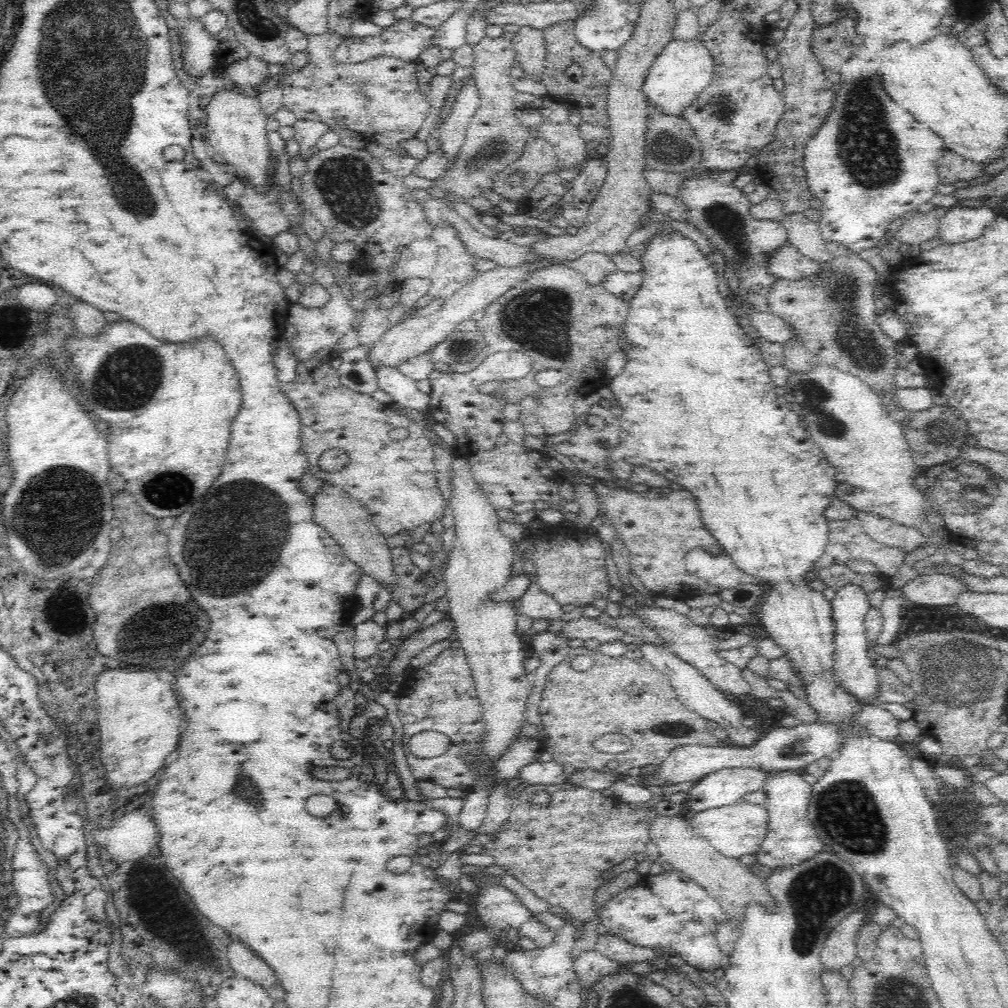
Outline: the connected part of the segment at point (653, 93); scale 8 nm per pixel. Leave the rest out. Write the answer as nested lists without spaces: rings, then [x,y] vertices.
[[[672,39],[656,57],[642,85],[642,93],[648,106],[658,109],[665,116],[683,118],[684,110],[694,106],[694,101],[710,86],[713,66],[709,49],[699,39]]]

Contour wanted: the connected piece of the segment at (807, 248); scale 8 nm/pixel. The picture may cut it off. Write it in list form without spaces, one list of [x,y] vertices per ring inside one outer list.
[[[792,212],[785,215],[781,223],[786,229],[787,241],[802,256],[818,263],[824,263],[831,258],[817,221],[808,219],[802,213]]]

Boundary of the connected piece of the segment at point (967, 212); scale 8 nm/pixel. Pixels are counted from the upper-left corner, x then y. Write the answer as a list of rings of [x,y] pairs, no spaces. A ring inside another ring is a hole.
[[[984,206],[951,208],[940,219],[937,237],[945,246],[954,246],[954,244],[977,239],[996,217],[996,210]]]

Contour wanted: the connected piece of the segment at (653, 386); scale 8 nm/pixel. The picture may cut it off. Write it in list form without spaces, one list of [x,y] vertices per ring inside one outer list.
[[[671,229],[660,230],[659,233],[651,236],[644,247],[644,254],[640,258],[642,266],[643,280],[638,292],[629,301],[629,315],[623,324],[625,337],[631,342],[631,349],[624,350],[629,361],[620,376],[614,377],[610,388],[614,393],[614,402],[617,406],[616,413],[620,419],[622,427],[620,444],[610,451],[609,464],[610,471],[618,478],[628,478],[630,470],[638,464],[651,468],[654,472],[665,476],[671,482],[681,484],[684,489],[689,490],[696,500],[698,508],[702,510],[702,522],[712,532],[712,536],[724,546],[726,554],[731,558],[732,563],[738,569],[747,575],[753,576],[759,583],[768,584],[768,594],[758,610],[758,618],[762,622],[761,631],[774,640],[784,651],[784,655],[790,659],[792,669],[795,675],[803,683],[803,689],[806,692],[804,700],[818,712],[817,722],[840,722],[844,718],[854,716],[862,702],[855,696],[850,695],[842,688],[838,687],[838,681],[834,681],[833,653],[834,653],[834,626],[832,621],[831,604],[820,592],[814,592],[810,589],[810,568],[817,563],[817,560],[824,554],[829,538],[829,521],[824,516],[828,505],[835,499],[835,491],[838,490],[835,479],[835,470],[826,460],[820,447],[810,438],[810,434],[800,426],[801,417],[790,410],[788,402],[773,385],[772,378],[768,371],[769,367],[761,355],[759,347],[752,343],[748,335],[744,333],[728,309],[731,302],[722,297],[718,290],[718,284],[723,279],[713,268],[710,257],[705,256],[696,244],[696,241],[690,239],[679,232]]]

